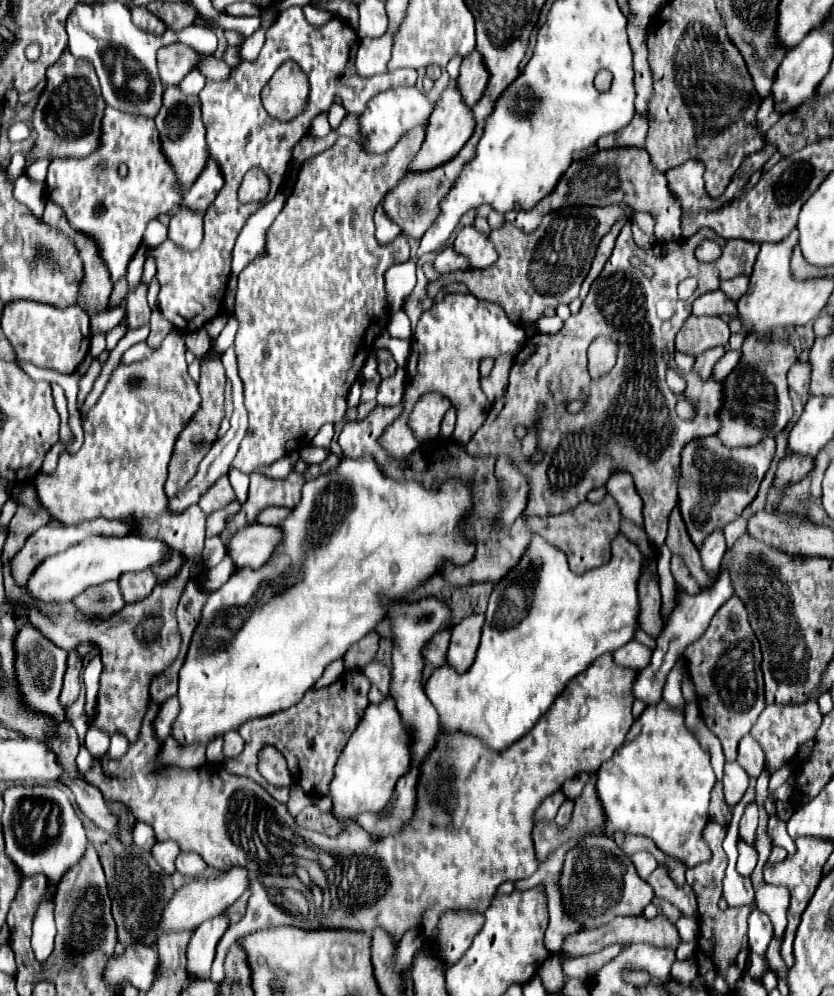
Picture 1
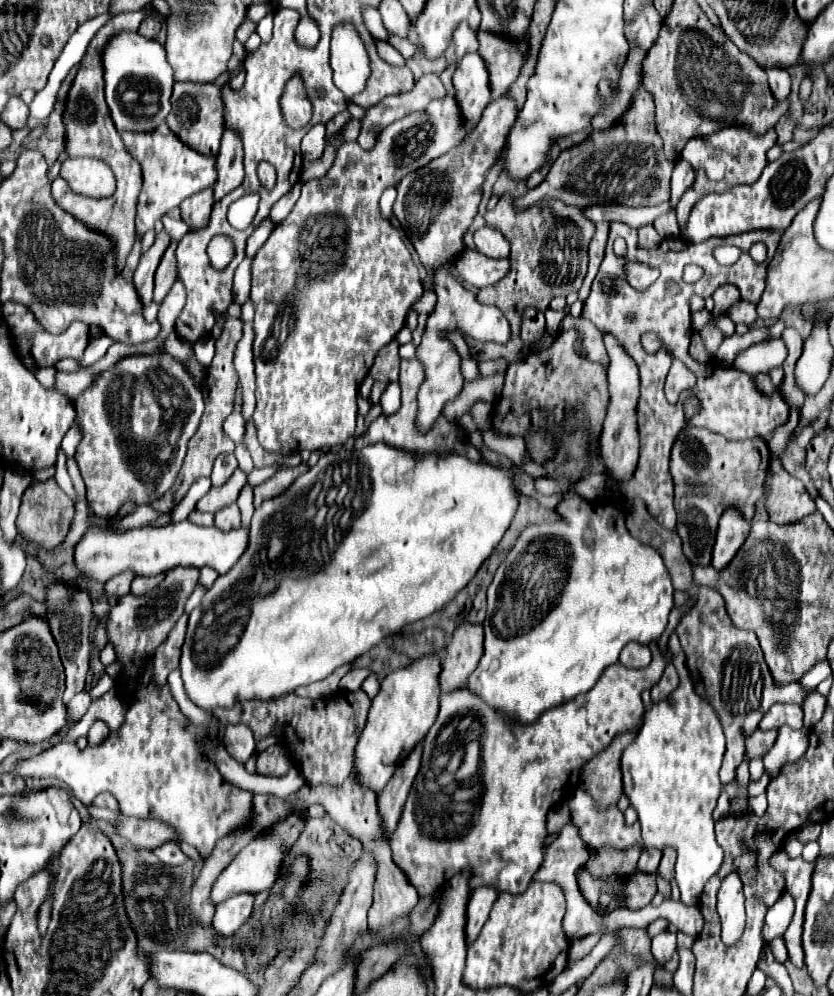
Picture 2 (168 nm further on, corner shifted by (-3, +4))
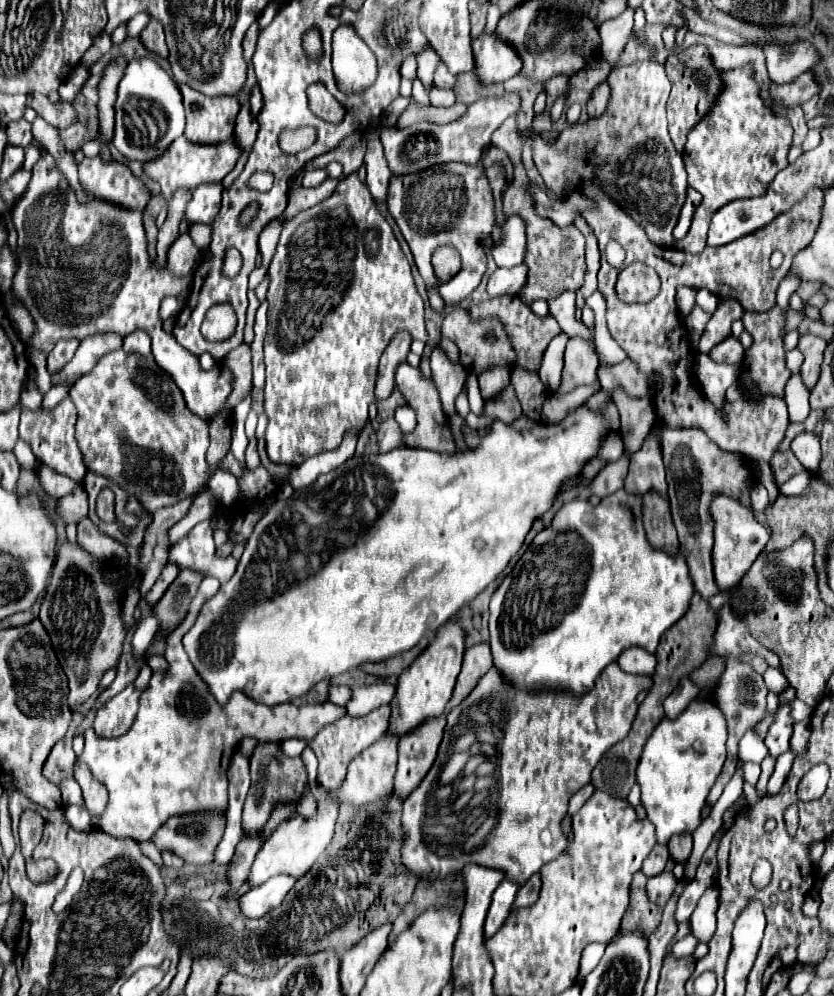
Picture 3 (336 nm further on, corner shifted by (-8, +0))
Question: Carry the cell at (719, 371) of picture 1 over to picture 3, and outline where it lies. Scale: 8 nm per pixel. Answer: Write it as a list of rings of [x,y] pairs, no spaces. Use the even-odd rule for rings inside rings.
[[[796,348],[786,352],[786,366],[788,366],[790,372],[798,372],[800,366],[802,366],[802,360],[804,360],[804,356]]]

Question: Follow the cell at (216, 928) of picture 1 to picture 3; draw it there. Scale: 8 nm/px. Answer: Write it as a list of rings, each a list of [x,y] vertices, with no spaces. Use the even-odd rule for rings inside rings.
[[[276,876],[270,878],[268,882],[264,882],[262,886],[252,888],[248,894],[244,894],[238,902],[240,912],[246,918],[260,918],[264,914],[268,914],[272,908],[280,906],[280,902],[284,900],[284,896],[288,894],[288,890],[294,886],[294,878],[288,876]]]

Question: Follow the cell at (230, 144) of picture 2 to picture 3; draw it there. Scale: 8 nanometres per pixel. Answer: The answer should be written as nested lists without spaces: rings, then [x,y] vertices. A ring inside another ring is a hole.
[[[244,104],[236,116],[236,128],[234,128],[234,140],[236,144],[240,144],[240,148],[246,152],[248,148],[252,148],[254,140],[256,140],[256,132],[258,132],[258,124],[256,118],[250,114],[250,104]]]

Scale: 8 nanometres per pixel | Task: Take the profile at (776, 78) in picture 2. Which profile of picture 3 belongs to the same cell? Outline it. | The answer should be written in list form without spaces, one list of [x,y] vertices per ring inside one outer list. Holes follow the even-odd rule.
[[[794,42],[790,46],[764,46],[770,80],[788,84],[796,76],[808,72],[818,62],[818,52],[808,42]]]

